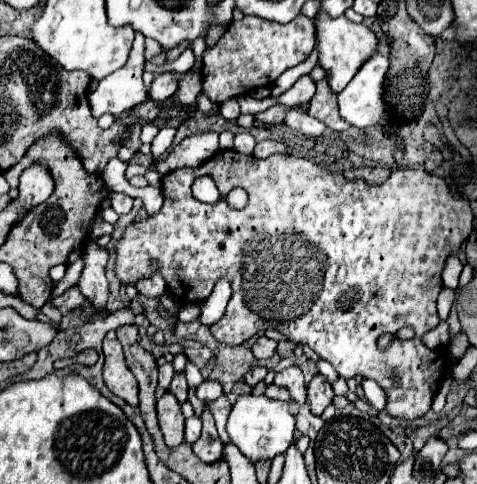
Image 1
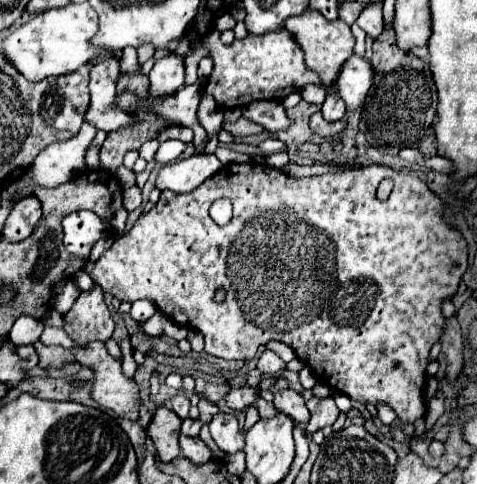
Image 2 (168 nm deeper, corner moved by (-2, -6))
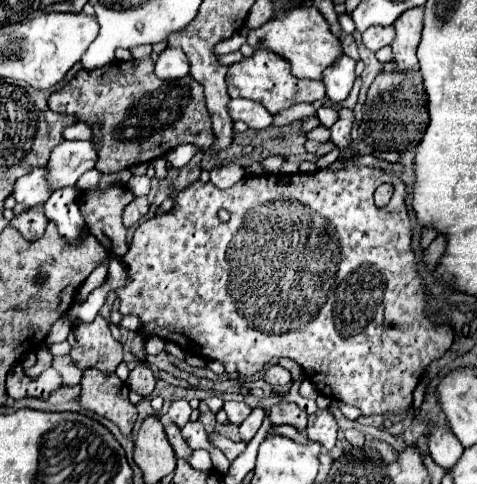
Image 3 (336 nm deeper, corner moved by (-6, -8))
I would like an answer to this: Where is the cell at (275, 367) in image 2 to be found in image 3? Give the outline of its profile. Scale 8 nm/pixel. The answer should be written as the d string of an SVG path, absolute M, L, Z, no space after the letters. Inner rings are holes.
M270 366L268 370L266 370L266 374L264 374L264 380L268 382L268 384L272 384L272 386L284 386L284 384L288 384L290 380L292 380L292 376L290 376L290 372L286 370L286 368L282 368L282 366Z

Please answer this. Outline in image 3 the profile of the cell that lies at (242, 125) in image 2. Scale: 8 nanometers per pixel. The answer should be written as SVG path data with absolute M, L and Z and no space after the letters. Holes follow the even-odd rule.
M152 58L130 60L130 62L114 60L112 64L106 64L104 68L80 70L72 82L68 82L62 90L58 90L50 96L48 106L54 112L76 114L80 122L86 122L94 128L94 142L98 146L96 168L100 172L120 172L138 162L150 162L150 160L166 154L168 150L176 148L178 144L190 142L190 144L196 144L196 146L208 150L216 142L216 136L212 130L210 114L204 106L204 92L202 92L200 84L192 76L184 76L180 80L168 80L168 82L160 80L154 74Z

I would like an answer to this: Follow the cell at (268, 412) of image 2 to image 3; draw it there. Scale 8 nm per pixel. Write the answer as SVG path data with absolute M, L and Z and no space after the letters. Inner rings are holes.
M254 408L252 414L240 424L240 434L242 434L242 440L252 440L252 436L258 432L258 428L262 426L262 420L264 420L264 410L262 408Z

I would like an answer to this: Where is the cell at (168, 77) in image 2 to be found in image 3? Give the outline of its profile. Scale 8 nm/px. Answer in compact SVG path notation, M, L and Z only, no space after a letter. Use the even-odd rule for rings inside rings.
M166 48L156 60L156 76L162 80L178 80L188 74L188 58L180 48Z

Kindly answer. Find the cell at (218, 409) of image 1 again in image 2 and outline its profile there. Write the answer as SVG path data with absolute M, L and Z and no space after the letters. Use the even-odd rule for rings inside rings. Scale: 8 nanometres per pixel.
M218 412L210 422L210 434L226 454L234 454L244 448L244 434L238 430L238 420L234 414Z

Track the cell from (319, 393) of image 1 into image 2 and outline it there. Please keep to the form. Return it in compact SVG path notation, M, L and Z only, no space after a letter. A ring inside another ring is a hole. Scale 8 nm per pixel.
M332 396L328 398L310 398L308 400L308 410L310 410L310 422L306 424L306 432L308 434L314 434L316 430L322 430L326 426L332 426L338 418L338 408L332 400Z

